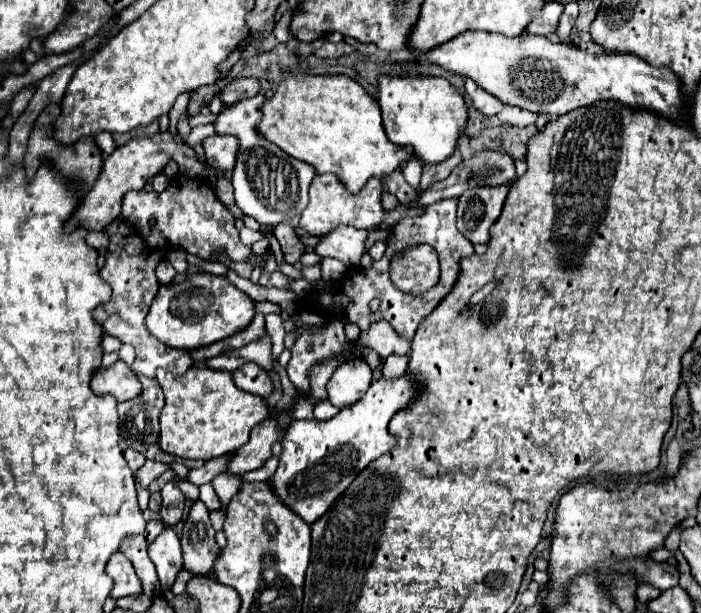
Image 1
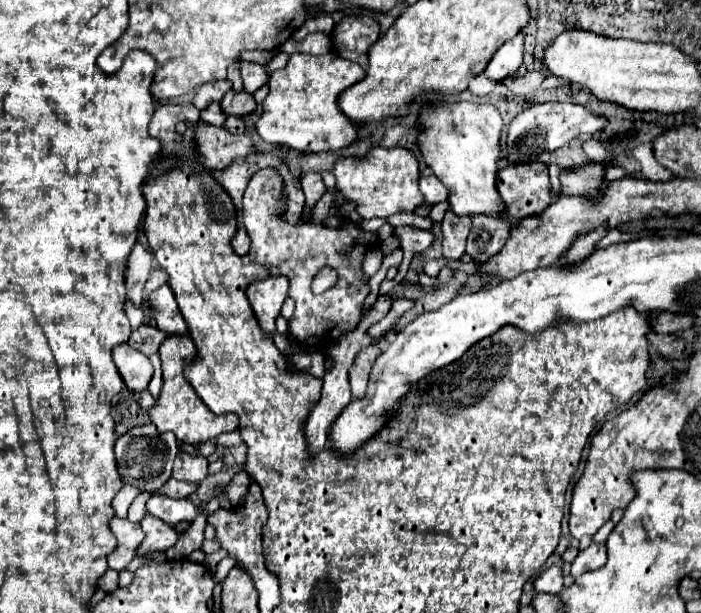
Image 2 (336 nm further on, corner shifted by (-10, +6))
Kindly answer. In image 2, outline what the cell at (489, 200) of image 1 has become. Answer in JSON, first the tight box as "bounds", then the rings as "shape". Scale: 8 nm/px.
{"bounds":[467,214,511,262],"shape":[[[477,214],[471,220],[471,232],[467,238],[467,254],[475,258],[475,262],[485,262],[493,254],[497,254],[509,234],[511,234],[511,222],[503,216],[499,218],[487,218],[483,214]]]}

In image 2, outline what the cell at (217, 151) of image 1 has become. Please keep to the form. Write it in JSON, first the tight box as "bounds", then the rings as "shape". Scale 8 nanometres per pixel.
{"bounds":[221,90,257,118],"shape":[[[229,90],[221,102],[221,110],[225,116],[237,116],[243,118],[247,114],[253,114],[257,108],[255,98],[247,92],[233,92]]]}

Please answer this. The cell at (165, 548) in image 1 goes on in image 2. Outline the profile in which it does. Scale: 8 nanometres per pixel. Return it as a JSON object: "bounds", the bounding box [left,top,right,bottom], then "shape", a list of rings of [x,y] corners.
{"bounds":[147,494,197,526],"shape":[[[153,494],[149,498],[147,510],[151,516],[155,516],[171,526],[175,526],[179,522],[193,522],[197,516],[197,508],[189,498],[173,500],[167,496],[157,496],[157,494]]]}

